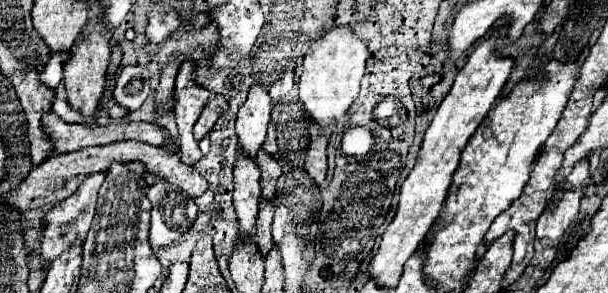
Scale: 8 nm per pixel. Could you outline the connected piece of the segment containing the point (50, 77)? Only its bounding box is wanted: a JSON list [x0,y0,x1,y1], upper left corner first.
[40,51,66,87]

